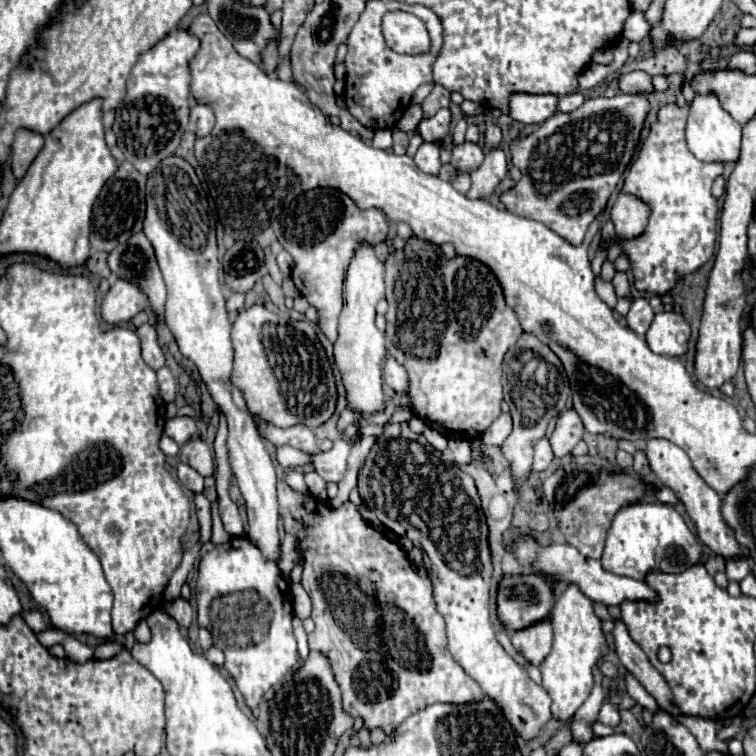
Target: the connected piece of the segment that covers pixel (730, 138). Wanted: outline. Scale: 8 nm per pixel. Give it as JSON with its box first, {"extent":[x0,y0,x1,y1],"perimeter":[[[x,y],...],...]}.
{"extent":[687,94,741,162],"perimeter":[[[697,94],[691,102],[687,120],[687,146],[703,162],[735,162],[741,152],[741,124],[721,106],[715,94]]]}

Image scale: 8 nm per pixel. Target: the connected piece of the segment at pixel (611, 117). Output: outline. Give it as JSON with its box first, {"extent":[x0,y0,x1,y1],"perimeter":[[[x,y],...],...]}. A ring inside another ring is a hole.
{"extent":[499,94,649,246],"perimeter":[[[617,94],[613,98],[597,96],[585,100],[583,106],[575,112],[569,114],[559,112],[551,116],[529,136],[513,138],[509,144],[511,164],[521,170],[523,178],[503,196],[499,196],[499,200],[511,214],[543,222],[547,228],[565,238],[569,244],[579,246],[583,242],[589,224],[605,208],[625,166],[629,164],[647,112],[649,112],[649,102],[641,94]]]}

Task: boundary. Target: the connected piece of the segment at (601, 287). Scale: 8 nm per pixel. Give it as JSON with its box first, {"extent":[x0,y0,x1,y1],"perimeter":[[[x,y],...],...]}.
{"extent":[595,278,617,308],"perimeter":[[[595,278],[595,288],[597,288],[599,298],[601,298],[609,308],[613,308],[613,306],[617,304],[617,296],[615,296],[615,290],[613,290],[611,282],[603,282],[603,278]]]}

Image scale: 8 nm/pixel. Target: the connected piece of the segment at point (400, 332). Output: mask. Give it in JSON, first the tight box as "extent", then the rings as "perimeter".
{"extent":[385,238,523,438],"perimeter":[[[411,238],[405,256],[389,256],[385,262],[387,284],[387,352],[405,366],[409,374],[409,398],[417,418],[447,438],[479,438],[501,414],[501,362],[505,352],[523,334],[515,312],[505,304],[503,290],[495,274],[473,258],[443,258],[439,246]]]}

